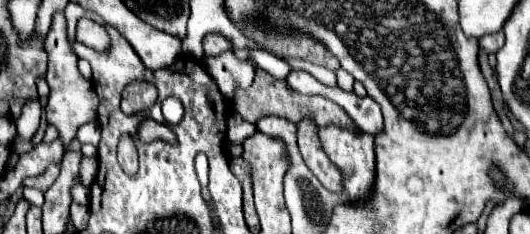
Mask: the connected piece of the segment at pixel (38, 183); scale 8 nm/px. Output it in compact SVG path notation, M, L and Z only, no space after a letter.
M50 165L42 175L38 175L38 177L30 177L30 179L24 179L24 187L34 187L34 189L40 189L40 191L46 191L54 181L56 181L56 177L52 179L52 175L56 173L56 177L58 177L58 173L60 173L60 167L58 165Z

